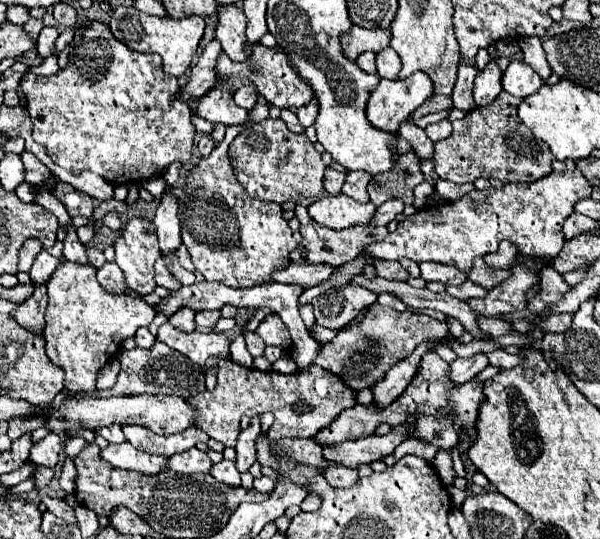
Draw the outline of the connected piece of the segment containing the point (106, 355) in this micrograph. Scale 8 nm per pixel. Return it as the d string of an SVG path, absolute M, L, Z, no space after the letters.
M65 261L47 281L49 305L45 313L47 357L65 373L65 389L93 391L97 375L105 363L119 355L121 343L133 337L139 327L149 327L155 311L151 305L131 295L109 295L97 281L93 265Z

